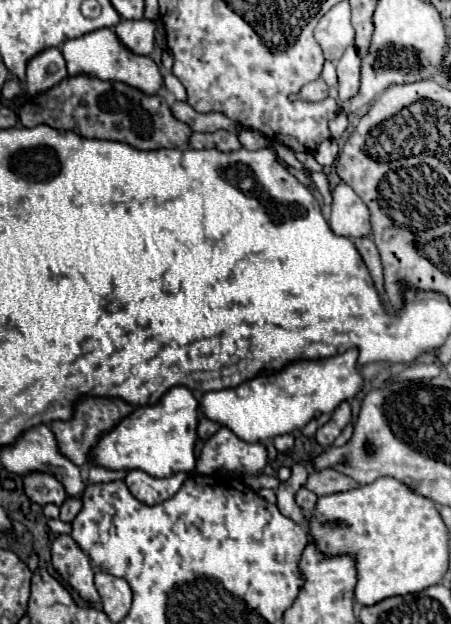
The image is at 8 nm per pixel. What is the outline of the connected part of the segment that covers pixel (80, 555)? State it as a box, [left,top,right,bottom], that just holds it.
[50,534,100,604]

